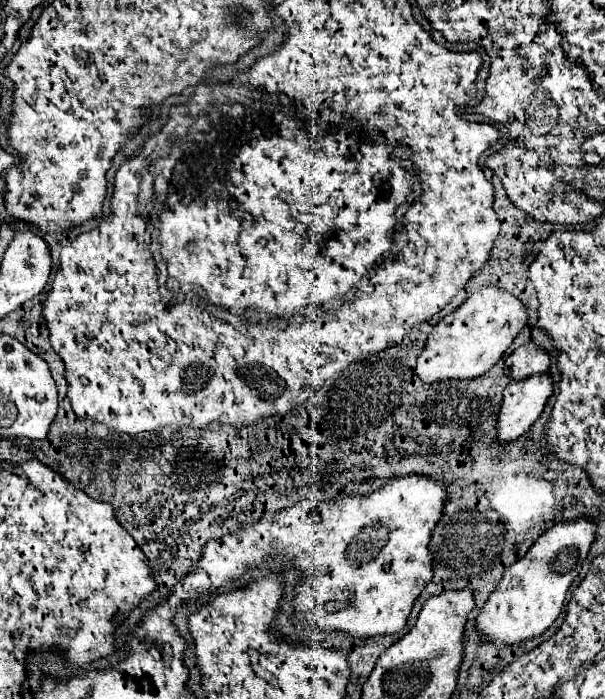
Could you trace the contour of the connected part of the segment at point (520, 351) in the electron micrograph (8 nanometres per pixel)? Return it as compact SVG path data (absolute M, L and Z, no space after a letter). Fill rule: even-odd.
M525 344L519 346L517 350L513 350L505 364L507 364L507 374L513 380L523 380L531 374L539 374L539 372L547 372L551 362L551 356L547 354L545 348L537 346L537 344Z

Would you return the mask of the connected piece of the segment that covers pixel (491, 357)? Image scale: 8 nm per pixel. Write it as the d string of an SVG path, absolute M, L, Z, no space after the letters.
M483 286L455 312L447 314L429 334L423 354L417 358L417 374L425 384L447 378L473 380L501 360L527 322L527 306L499 286Z

